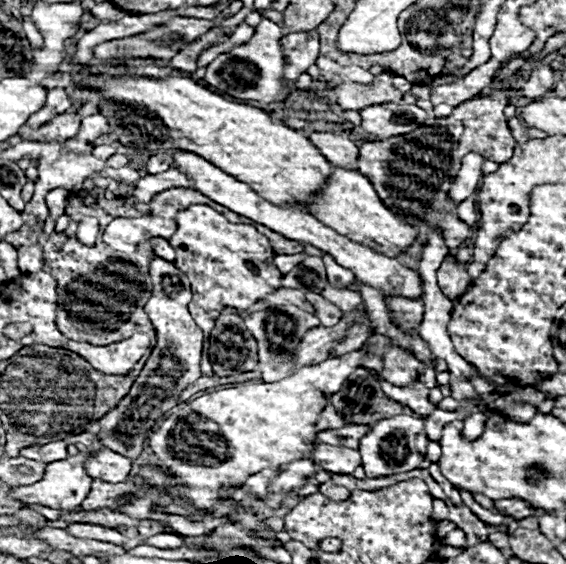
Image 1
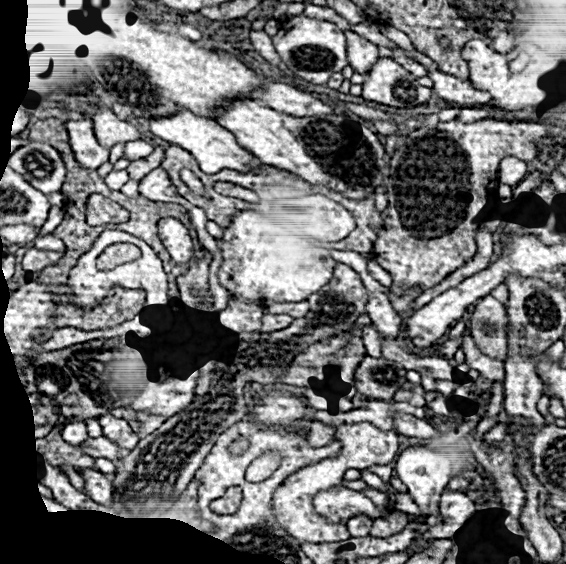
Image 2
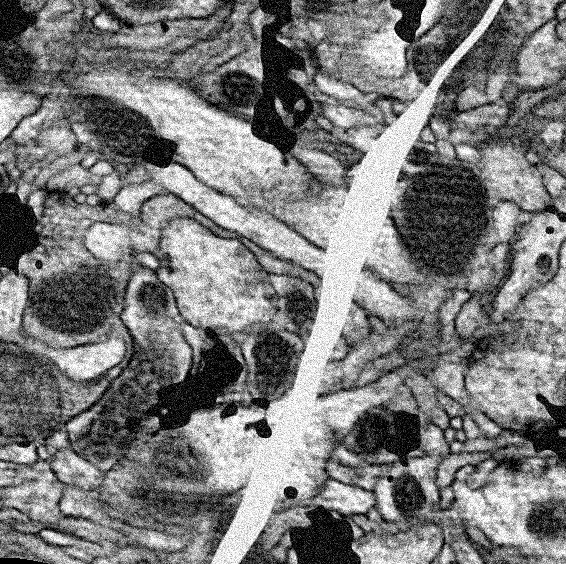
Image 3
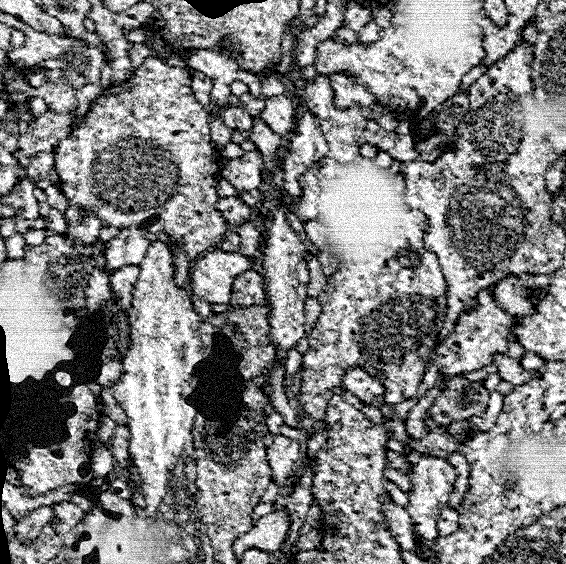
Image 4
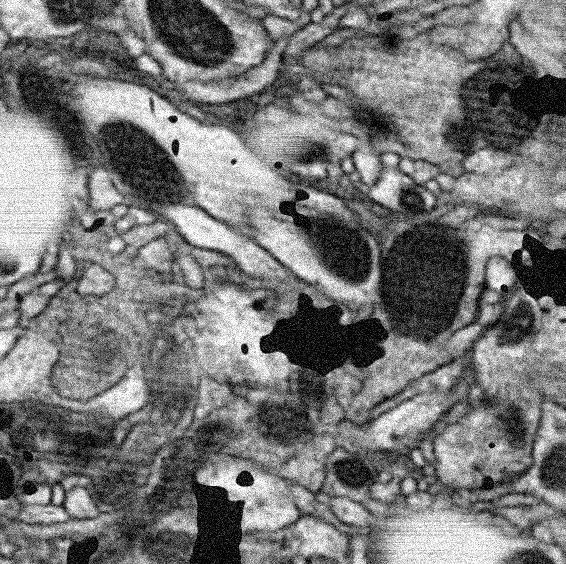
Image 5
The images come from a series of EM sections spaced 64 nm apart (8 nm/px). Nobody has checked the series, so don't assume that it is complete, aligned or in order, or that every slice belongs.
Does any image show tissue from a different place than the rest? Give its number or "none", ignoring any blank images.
4

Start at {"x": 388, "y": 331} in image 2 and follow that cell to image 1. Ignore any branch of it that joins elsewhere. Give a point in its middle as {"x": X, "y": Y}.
{"x": 337, "y": 275}

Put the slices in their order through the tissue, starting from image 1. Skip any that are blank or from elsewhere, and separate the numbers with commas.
1, 3, 5, 2

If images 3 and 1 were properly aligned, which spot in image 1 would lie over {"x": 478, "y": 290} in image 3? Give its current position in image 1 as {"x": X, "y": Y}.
{"x": 454, "y": 243}

